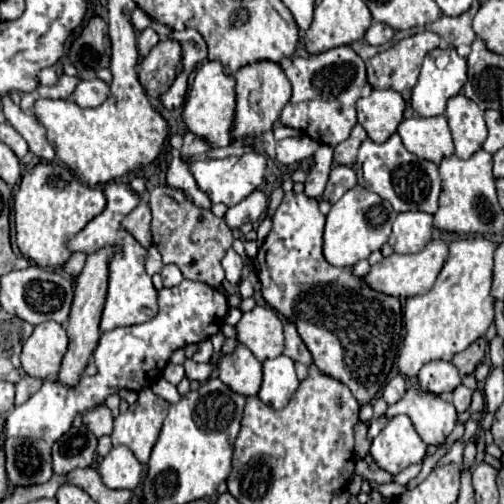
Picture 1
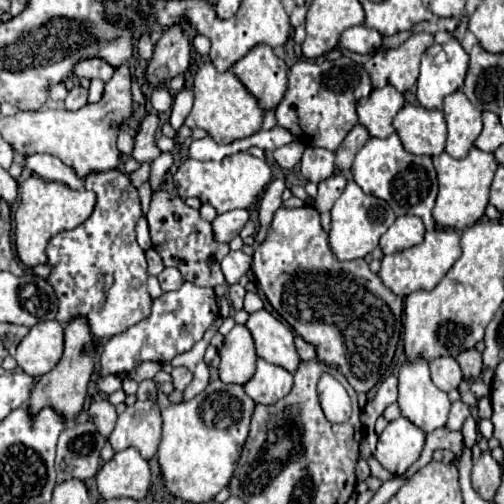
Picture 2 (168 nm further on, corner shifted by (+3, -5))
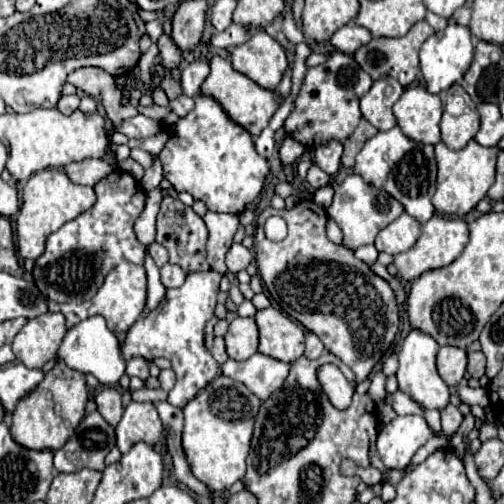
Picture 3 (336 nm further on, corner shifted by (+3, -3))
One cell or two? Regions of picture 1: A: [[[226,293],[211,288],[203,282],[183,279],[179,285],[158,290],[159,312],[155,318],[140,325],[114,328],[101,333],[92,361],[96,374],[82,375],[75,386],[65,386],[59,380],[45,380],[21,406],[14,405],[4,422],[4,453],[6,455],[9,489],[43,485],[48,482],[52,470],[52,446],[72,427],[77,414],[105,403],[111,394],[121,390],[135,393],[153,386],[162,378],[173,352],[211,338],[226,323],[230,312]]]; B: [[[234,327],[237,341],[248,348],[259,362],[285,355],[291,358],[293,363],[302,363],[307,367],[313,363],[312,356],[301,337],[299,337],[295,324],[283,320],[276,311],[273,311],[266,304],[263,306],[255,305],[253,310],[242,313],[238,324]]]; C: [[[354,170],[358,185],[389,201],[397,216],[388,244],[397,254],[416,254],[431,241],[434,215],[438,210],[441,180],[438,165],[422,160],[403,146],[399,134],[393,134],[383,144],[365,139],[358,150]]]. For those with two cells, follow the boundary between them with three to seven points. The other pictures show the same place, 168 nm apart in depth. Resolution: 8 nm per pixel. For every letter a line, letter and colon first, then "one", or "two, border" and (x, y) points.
A: one
B: two, border (283, 320), (283, 337), (282, 354)
C: two, border (397, 213), (409, 210), (422, 210), (433, 215)

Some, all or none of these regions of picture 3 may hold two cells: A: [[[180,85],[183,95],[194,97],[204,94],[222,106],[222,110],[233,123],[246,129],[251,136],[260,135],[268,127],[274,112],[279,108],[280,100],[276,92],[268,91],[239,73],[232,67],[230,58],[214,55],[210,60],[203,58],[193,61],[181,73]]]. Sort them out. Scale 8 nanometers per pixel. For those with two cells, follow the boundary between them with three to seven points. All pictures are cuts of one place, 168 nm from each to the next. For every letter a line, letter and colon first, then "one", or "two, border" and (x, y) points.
A: two, border (209, 60), (209, 72), (199, 86), (199, 93)

